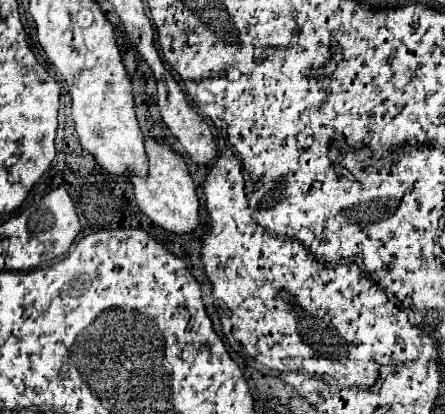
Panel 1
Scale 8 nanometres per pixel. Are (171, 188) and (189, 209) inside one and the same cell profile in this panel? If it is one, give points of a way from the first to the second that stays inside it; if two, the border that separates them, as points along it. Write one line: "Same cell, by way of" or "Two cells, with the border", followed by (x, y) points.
Same cell, by way of (180, 197)

